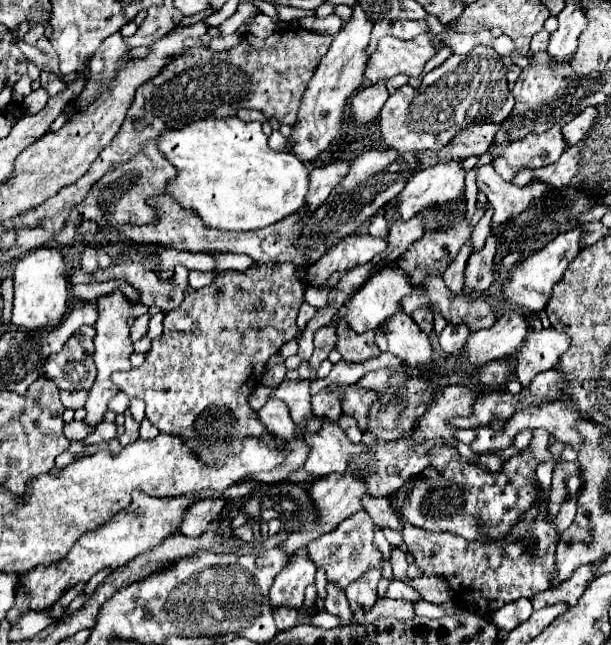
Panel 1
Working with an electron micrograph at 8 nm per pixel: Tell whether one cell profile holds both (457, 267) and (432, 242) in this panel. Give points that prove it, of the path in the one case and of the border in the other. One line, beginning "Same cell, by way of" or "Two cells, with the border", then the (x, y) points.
Two cells, with the border (443, 277), (449, 264), (452, 263), (460, 249), (471, 238)

